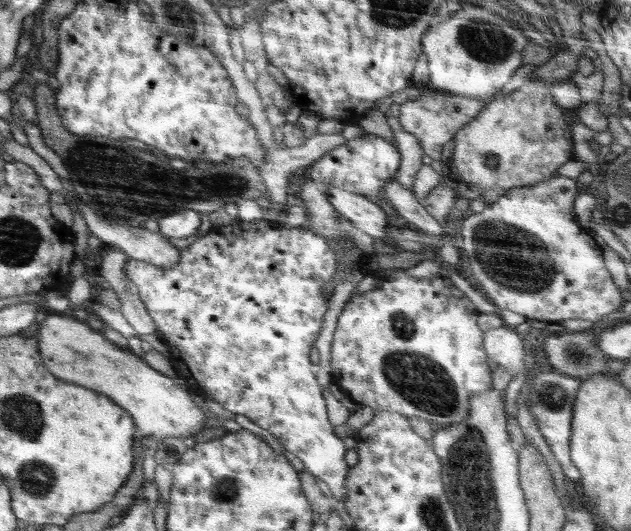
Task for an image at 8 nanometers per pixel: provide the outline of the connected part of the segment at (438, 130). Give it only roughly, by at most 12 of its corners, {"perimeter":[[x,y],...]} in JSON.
{"perimeter":[[425,88],[400,105],[403,130],[424,154],[442,146],[490,100]]}

